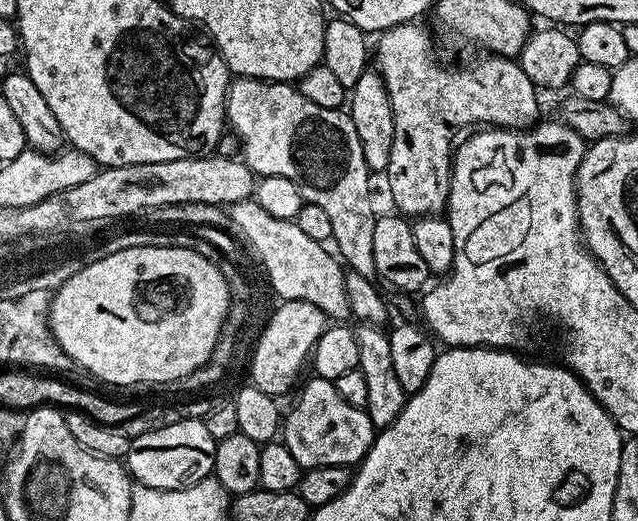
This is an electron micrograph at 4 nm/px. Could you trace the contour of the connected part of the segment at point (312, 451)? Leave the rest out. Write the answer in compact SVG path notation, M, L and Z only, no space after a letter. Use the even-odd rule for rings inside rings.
M311 376L310 382L299 388L298 402L284 417L280 437L292 451L292 459L302 466L303 470L312 467L357 467L368 455L376 436L372 419L365 409L352 407L348 399L342 398L340 391L332 381L323 377Z

